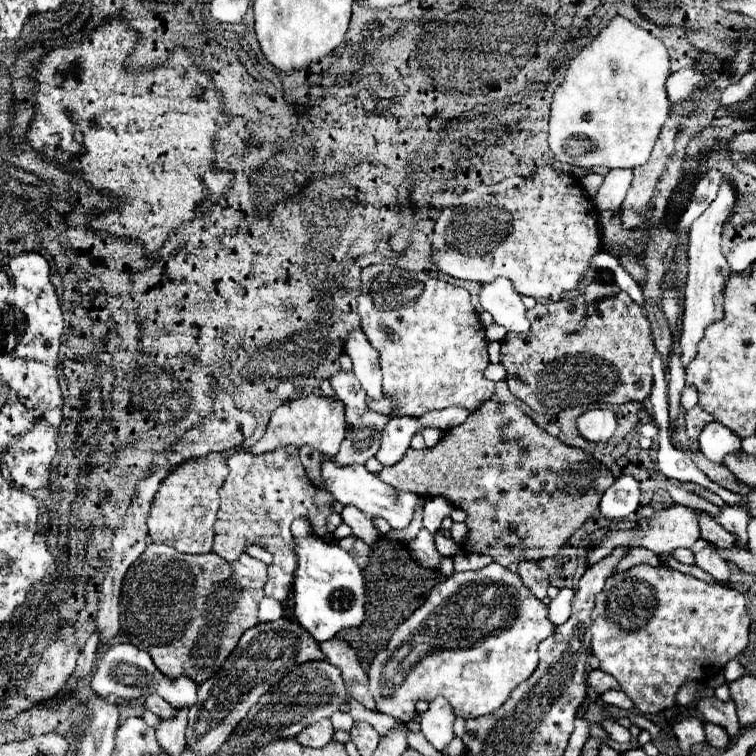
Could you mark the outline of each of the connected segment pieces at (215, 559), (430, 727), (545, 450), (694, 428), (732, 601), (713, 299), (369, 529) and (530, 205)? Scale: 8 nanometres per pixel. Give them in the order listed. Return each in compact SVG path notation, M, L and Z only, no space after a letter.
M151 543L123 579L119 605L121 631L127 631L127 637L135 647L149 651L157 669L169 679L187 675L195 685L205 683L207 677L223 665L227 655L231 655L241 635L259 623L257 605L263 599L265 573L265 563L245 553L235 563L227 563L215 553L185 555L167 545Z
M437 697L421 715L421 733L437 751L443 751L455 739L453 721L455 715L451 711L451 705L447 703L447 699Z
M487 401L465 423L451 427L435 447L423 451L407 449L399 463L385 467L379 473L379 479L395 489L417 493L419 497L445 497L453 507L463 509L467 513L465 525L469 527L467 541L463 543L465 549L469 549L467 553L491 555L495 563L505 567L509 563L553 557L599 509L601 495L615 481L611 471L593 455L547 435L519 407L507 403L497 405L497 401Z
M695 405L691 411L687 411L685 415L685 431L689 439L697 441L699 433L704 429L704 427L713 422L714 417L707 411L703 411L699 405Z
M635 565L623 573L615 573L611 575L607 581L605 581L605 589L595 597L595 609L591 613L591 633L593 633L593 641L591 641L591 651L593 655L599 659L599 669L613 675L623 693L633 699L635 707L641 711L641 713L647 713L647 715L653 715L653 713L659 713L659 711L665 711L669 707L675 705L675 695L679 691L679 687L683 687L685 683L689 681L709 681L711 677L715 677L721 667L725 667L727 661L735 659L741 651L747 649L749 645L749 625L751 625L751 619L747 615L747 605L745 605L745 597L731 589L731 587L721 587L721 585L711 585L711 583L705 583L705 581L699 581L691 575L683 575L667 565L657 565L657 567L651 567L651 565Z
M723 179L723 185L719 187L717 199L703 211L701 217L697 217L689 229L689 275L685 285L685 317L683 317L683 365L687 365L695 353L697 343L703 337L703 331L713 321L723 319L723 287L725 279L731 275L731 269L721 253L721 227L727 221L731 209L735 203L735 187L729 179Z
M345 505L343 511L341 511L341 519L343 519L343 523L347 523L347 525L353 529L353 535L355 535L355 537L363 539L367 545L377 543L377 539L379 539L377 527L373 525L371 517L367 517L365 513L361 513L357 507Z
M551 165L539 167L529 177L477 187L465 205L441 209L431 235L431 259L441 273L477 283L505 277L519 295L549 301L577 289L589 271L589 259L599 251L595 205L583 197L575 175L557 173Z

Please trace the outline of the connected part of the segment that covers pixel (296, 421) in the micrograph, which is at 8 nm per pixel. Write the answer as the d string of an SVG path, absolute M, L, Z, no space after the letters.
M305 395L305 397L299 397L299 399L283 403L281 407L277 407L271 413L267 433L263 435L263 439L259 443L255 443L251 447L239 445L233 451L245 451L245 453L251 453L251 455L261 455L261 453L273 451L275 447L283 447L283 445L293 445L293 447L311 445L311 447L319 449L323 455L335 457L337 451L339 451L341 441L345 439L345 431L347 431L345 411L343 411L343 403L337 397Z

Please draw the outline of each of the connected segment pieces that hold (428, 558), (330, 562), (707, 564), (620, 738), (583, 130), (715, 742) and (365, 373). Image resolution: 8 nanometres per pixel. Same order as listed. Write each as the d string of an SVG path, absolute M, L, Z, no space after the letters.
M421 529L419 535L407 545L409 555L419 561L419 565L429 567L429 569L437 569L439 561L443 559L443 555L435 549L435 541L433 541L433 533Z
M303 517L293 521L291 533L299 559L293 579L293 615L297 623L319 643L333 639L343 627L357 627L365 617L365 579L359 565L339 545L315 537Z
M709 545L707 549L695 553L695 561L697 561L697 565L699 565L705 573L713 575L715 579L729 579L729 567L727 567L727 563L719 557L719 553L715 551L715 547Z
M605 721L603 728L610 735L611 739L618 743L626 743L631 740L630 730L617 723L613 723L613 721Z
M621 15L613 17L609 25L569 61L563 83L555 89L549 121L549 147L555 159L575 167L605 165L609 169L633 169L647 163L659 131L669 117L669 101L665 91L669 73L671 61L665 45L633 21Z
M705 723L705 733L707 733L707 743L715 749L721 749L729 743L729 735L723 731L723 727L713 725L713 723Z
M353 329L351 333L347 333L343 349L353 359L353 373L361 381L361 387L367 393L367 397L371 399L383 397L379 353L375 351L375 347L371 347L365 333L361 329Z

